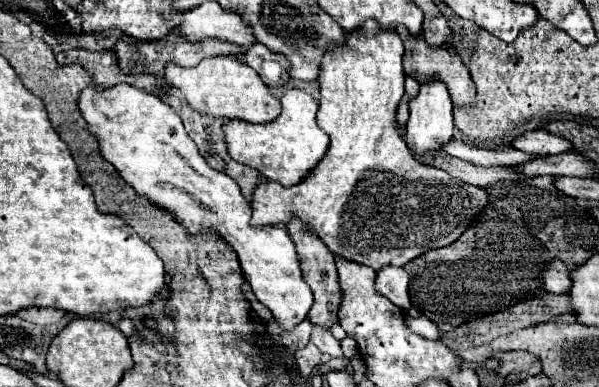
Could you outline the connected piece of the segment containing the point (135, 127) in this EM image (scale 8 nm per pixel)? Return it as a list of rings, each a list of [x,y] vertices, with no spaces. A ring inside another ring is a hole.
[[[117,84],[107,90],[95,90],[93,86],[83,90],[79,96],[79,110],[89,124],[89,132],[99,140],[99,150],[103,158],[117,168],[119,176],[139,196],[145,196],[153,206],[161,206],[161,210],[171,212],[189,234],[207,234],[211,230],[233,248],[233,252],[239,256],[241,272],[245,280],[251,284],[253,294],[261,304],[265,304],[273,312],[273,318],[279,322],[283,330],[293,330],[307,318],[307,312],[313,306],[313,294],[309,286],[303,282],[295,244],[291,242],[287,230],[283,230],[281,226],[255,228],[249,224],[251,206],[239,192],[239,186],[227,174],[213,170],[199,156],[197,146],[185,132],[179,114],[169,104],[165,104],[155,94],[137,90],[129,84]]]

